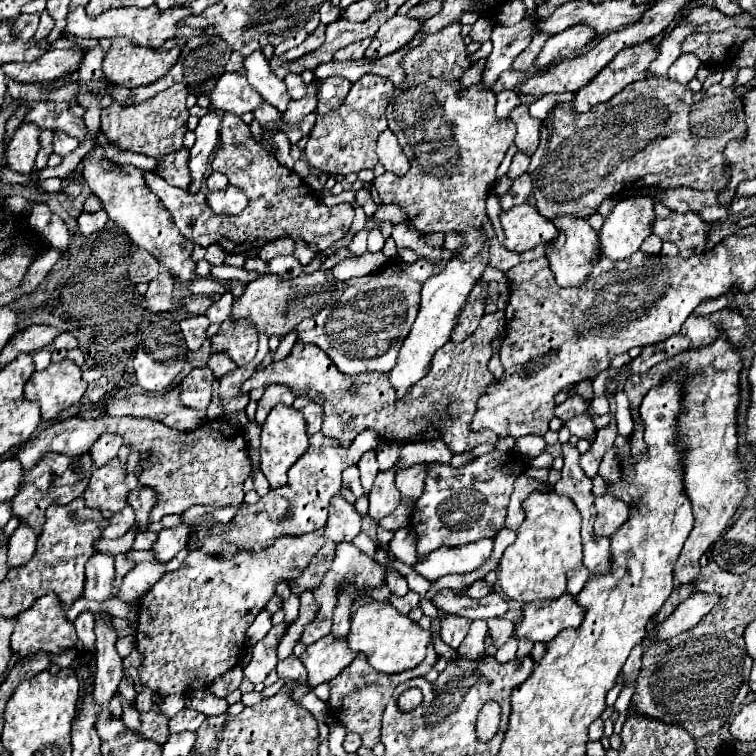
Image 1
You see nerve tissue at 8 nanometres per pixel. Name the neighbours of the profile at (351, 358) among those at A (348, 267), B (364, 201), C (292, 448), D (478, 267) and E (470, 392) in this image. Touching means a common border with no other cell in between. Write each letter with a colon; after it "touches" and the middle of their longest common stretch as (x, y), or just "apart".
A: touches (367, 274)
B: apart
C: apart
D: touches (413, 322)
E: touches (335, 364)

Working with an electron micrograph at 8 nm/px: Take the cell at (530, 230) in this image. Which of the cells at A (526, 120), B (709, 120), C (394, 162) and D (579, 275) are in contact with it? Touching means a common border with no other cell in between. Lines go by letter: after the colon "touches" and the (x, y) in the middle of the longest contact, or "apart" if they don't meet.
A: apart
B: touches (542, 214)
C: apart
D: touches (555, 225)

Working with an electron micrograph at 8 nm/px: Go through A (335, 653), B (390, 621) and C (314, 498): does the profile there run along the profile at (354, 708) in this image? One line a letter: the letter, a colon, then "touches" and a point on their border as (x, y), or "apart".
A: touches (343, 668)
B: touches (397, 672)
C: apart

